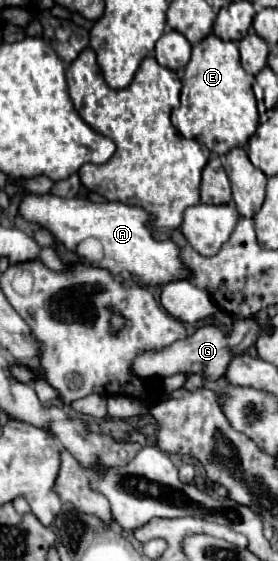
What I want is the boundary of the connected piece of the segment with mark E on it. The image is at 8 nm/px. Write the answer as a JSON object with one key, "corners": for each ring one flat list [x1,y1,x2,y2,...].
{"corners":[[210,34,192,44,192,58,182,76,180,106,172,112,171,122,181,136,198,140,220,156,236,146,246,146,259,124,252,84,254,76,246,74,240,66,236,44]]}

